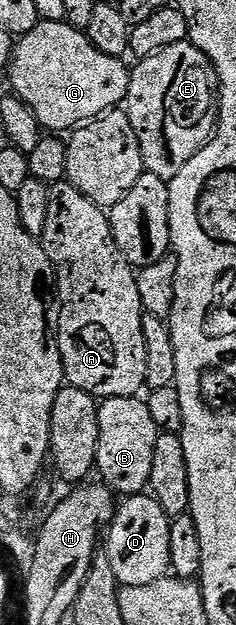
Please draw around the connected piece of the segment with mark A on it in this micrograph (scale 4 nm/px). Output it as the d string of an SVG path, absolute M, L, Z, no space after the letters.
M59 182L51 188L51 201L49 202L49 218L45 218L45 230L41 237L45 253L52 262L59 262L63 272L56 272L57 286L63 290L63 300L66 300L67 309L63 312L62 335L58 338L59 353L63 359L63 374L66 383L77 390L85 390L91 396L108 400L114 396L139 396L144 391L147 382L147 355L145 354L145 334L143 333L144 310L141 302L141 290L137 290L137 272L128 264L125 254L117 246L115 236L111 233L111 221L104 209L98 208L92 200L85 198L81 190L77 190L70 182Z

